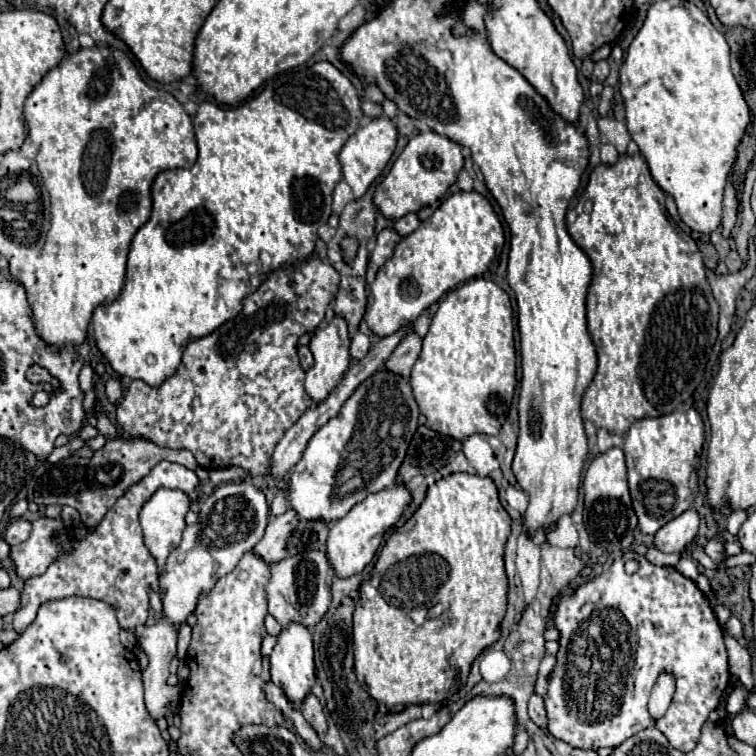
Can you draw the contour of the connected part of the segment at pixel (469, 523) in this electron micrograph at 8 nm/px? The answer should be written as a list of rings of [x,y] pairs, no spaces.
[[[452,473],[446,479],[440,479],[434,483],[420,509],[412,515],[410,521],[406,521],[402,527],[398,527],[388,541],[382,547],[382,553],[372,569],[372,585],[376,591],[368,595],[364,583],[364,589],[360,589],[360,601],[356,603],[354,611],[354,669],[356,677],[366,683],[366,691],[378,701],[388,707],[394,707],[398,703],[440,703],[444,701],[444,691],[450,691],[452,687],[460,685],[472,667],[472,661],[486,649],[492,647],[500,637],[500,621],[506,613],[508,603],[508,575],[504,569],[504,547],[506,539],[510,537],[510,515],[498,501],[498,489],[490,477],[478,477],[470,473]]]

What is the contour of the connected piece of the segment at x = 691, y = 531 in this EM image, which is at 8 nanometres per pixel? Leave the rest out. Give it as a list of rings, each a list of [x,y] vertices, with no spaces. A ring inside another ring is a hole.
[[[694,509],[684,511],[654,535],[654,547],[662,553],[682,553],[686,545],[696,537],[698,523],[700,519]]]

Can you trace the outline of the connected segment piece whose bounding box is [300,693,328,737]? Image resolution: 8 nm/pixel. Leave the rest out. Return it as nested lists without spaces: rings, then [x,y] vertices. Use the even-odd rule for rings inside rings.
[[[310,693],[310,695],[304,699],[304,703],[302,703],[300,709],[302,709],[304,719],[314,727],[314,731],[316,731],[320,737],[324,737],[324,733],[328,731],[328,721],[326,721],[324,709],[322,709],[320,701],[316,699],[316,695]]]

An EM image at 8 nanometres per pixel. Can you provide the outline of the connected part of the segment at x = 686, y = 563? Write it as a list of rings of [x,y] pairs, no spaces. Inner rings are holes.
[[[684,557],[678,561],[676,569],[678,569],[684,577],[688,577],[688,579],[692,579],[692,581],[700,575],[700,573],[698,573],[698,569],[696,569],[696,563],[694,563],[692,559],[684,559]]]

